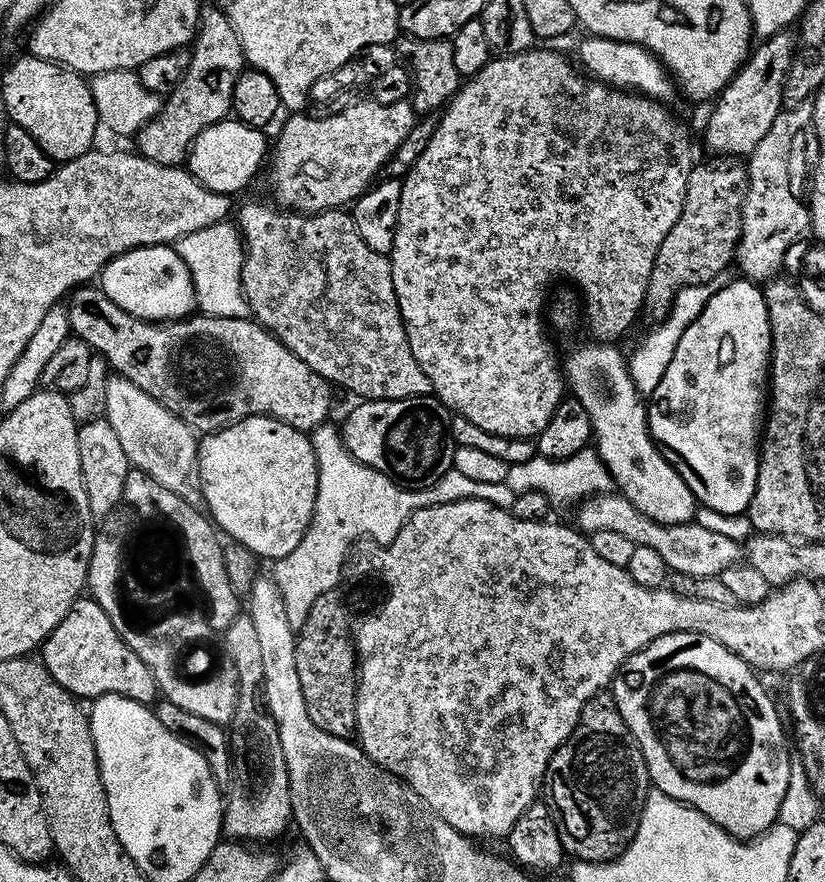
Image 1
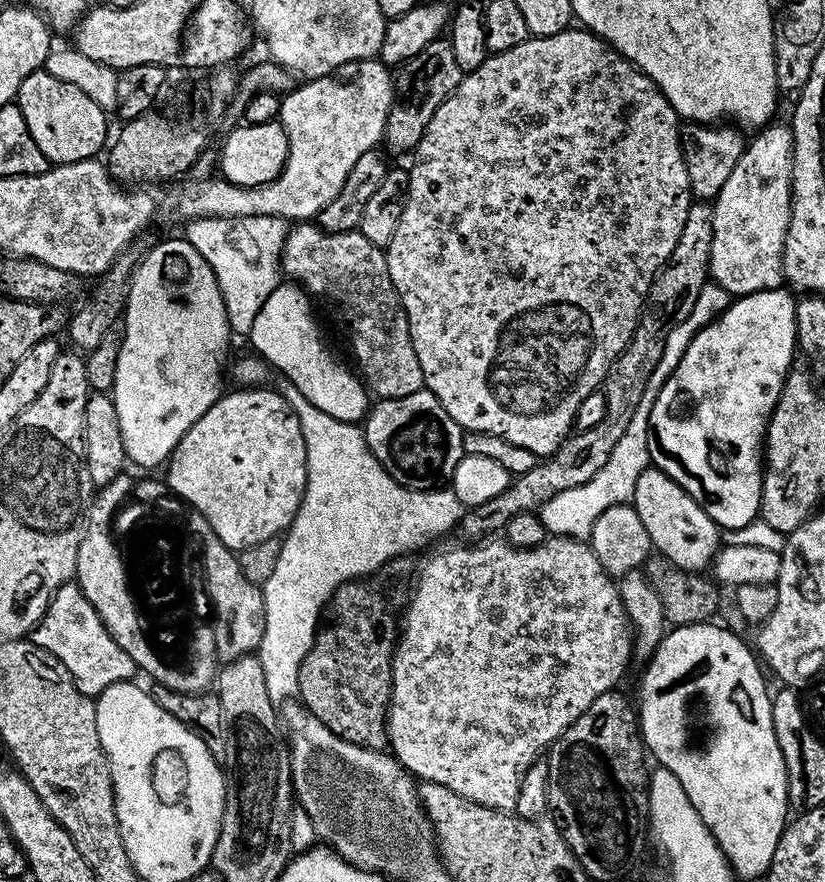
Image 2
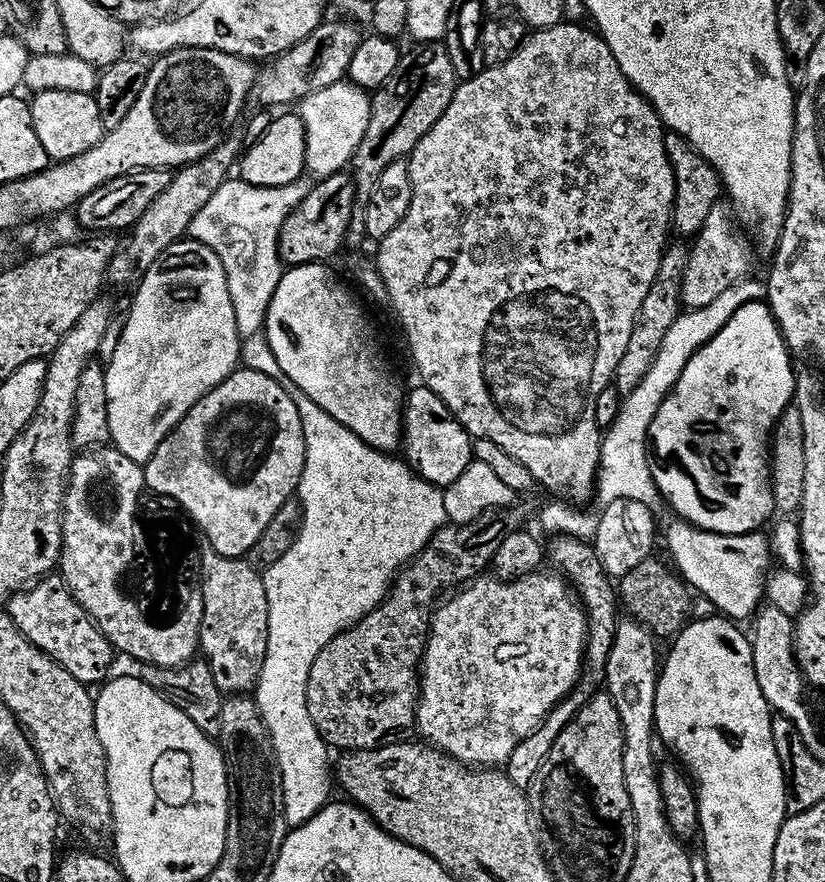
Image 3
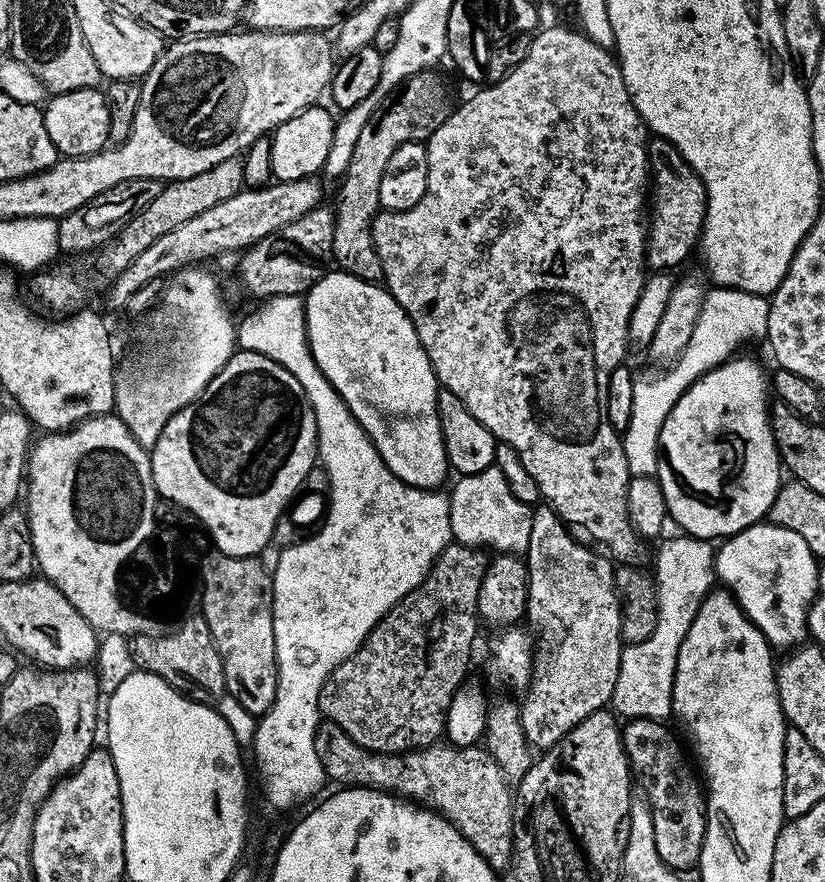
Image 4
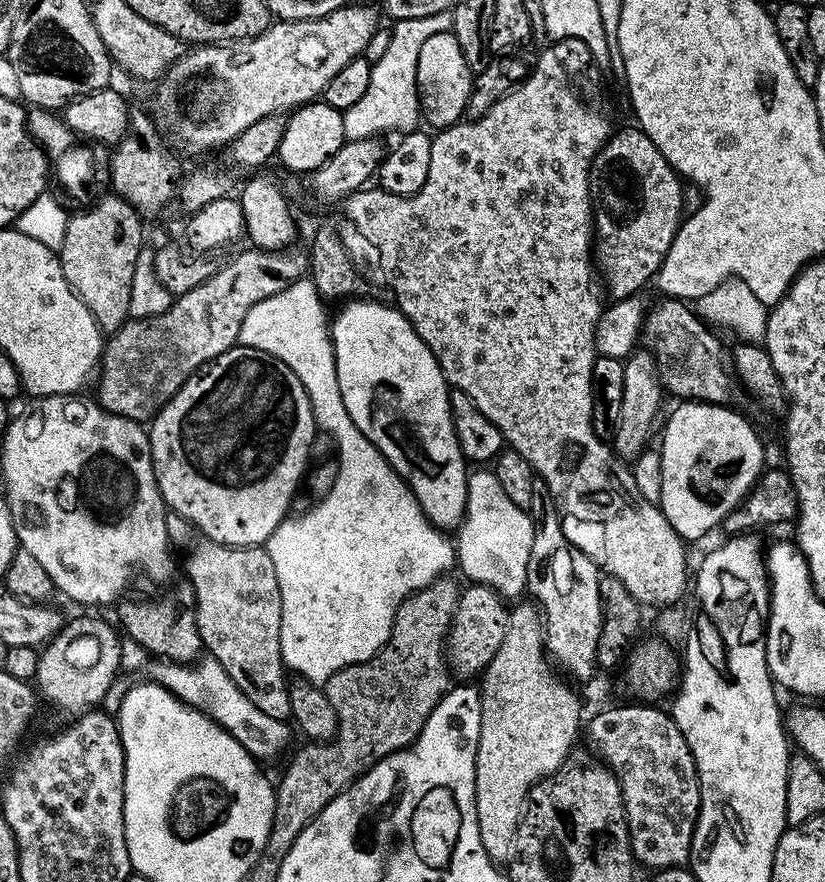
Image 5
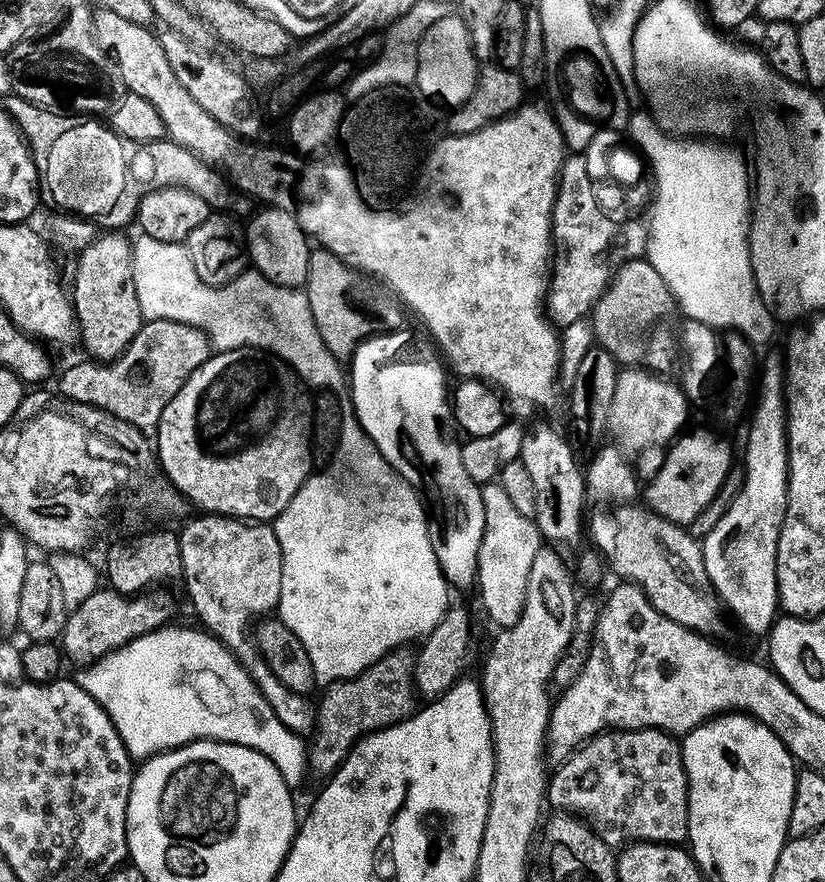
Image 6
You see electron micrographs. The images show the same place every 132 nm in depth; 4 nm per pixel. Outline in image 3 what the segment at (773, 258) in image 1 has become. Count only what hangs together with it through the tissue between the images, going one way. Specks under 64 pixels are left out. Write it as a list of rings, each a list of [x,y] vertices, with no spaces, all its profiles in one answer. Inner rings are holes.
[[[721,198],[714,206],[710,206],[710,214],[706,222],[702,222],[699,232],[688,248],[688,262],[680,279],[680,302],[685,309],[710,306],[710,302],[714,302],[714,298],[718,298],[722,290],[734,286],[749,275],[752,248],[740,231],[742,231],[741,225],[727,199]]]

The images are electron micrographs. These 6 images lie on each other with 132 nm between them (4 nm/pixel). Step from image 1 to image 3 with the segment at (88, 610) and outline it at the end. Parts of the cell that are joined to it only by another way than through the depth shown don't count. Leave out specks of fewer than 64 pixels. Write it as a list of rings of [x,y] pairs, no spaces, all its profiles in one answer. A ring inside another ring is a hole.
[[[49,574],[24,591],[15,592],[6,601],[6,611],[35,648],[43,648],[51,660],[61,664],[74,678],[78,678],[78,682],[93,686],[109,679],[113,671],[112,644],[102,634],[96,621],[88,615],[88,611],[72,596],[63,575]]]

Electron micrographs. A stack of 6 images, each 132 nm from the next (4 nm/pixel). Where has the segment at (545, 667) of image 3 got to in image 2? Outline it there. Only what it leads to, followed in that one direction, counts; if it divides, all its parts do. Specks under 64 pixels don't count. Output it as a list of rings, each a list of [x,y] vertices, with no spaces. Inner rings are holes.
[[[549,535],[548,539],[543,540],[542,543],[533,548],[516,548],[503,538],[488,538],[483,542],[473,544],[476,544],[473,548],[440,548],[437,552],[430,553],[421,564],[418,564],[418,571],[414,576],[416,589],[412,592],[412,601],[408,604],[408,613],[405,614],[404,620],[402,616],[402,627],[398,632],[396,646],[392,650],[392,701],[388,704],[387,747],[390,749],[391,755],[396,757],[397,762],[403,768],[407,768],[409,773],[417,781],[446,786],[450,790],[454,790],[454,794],[462,794],[462,798],[466,798],[470,802],[478,802],[487,808],[497,808],[499,812],[512,812],[516,807],[518,786],[522,782],[524,771],[534,761],[541,759],[547,753],[548,749],[552,747],[553,742],[588,709],[590,702],[594,702],[594,698],[613,691],[619,685],[616,683],[623,678],[624,671],[628,668],[628,660],[631,661],[633,659],[632,638],[634,632],[629,625],[626,610],[622,606],[622,598],[620,597],[620,589],[617,581],[608,575],[608,572],[602,566],[602,562],[598,562],[598,558],[594,554],[592,547],[585,543],[585,541],[573,540],[571,536]]]

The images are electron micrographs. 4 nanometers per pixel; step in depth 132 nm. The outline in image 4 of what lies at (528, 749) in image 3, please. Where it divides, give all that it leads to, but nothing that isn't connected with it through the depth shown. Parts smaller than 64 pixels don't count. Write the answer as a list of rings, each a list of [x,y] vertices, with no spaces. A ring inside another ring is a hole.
[[[540,506],[532,512],[530,542],[526,553],[528,565],[526,624],[538,643],[534,648],[532,678],[526,688],[528,701],[525,704],[521,703],[519,710],[524,737],[536,750],[553,748],[574,726],[581,724],[590,714],[601,711],[611,701],[615,683],[618,681],[622,649],[621,605],[613,576],[613,561],[599,551],[591,552],[587,548],[589,547],[587,543],[579,544],[568,532],[571,532],[569,525],[560,519],[553,508]]]

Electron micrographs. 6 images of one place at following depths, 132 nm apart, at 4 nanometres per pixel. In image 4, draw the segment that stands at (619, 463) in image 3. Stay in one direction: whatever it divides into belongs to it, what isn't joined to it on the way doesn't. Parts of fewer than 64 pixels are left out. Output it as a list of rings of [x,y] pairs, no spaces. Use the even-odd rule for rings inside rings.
[[[719,286],[707,289],[704,294],[703,304],[699,310],[698,320],[695,322],[694,331],[687,342],[686,350],[673,364],[665,369],[663,376],[658,376],[650,382],[644,382],[642,378],[636,380],[634,388],[634,407],[631,411],[630,422],[624,429],[622,439],[624,442],[624,453],[627,458],[627,466],[632,476],[651,476],[657,470],[657,458],[659,456],[659,440],[661,426],[665,418],[669,416],[670,410],[677,404],[678,398],[710,369],[716,368],[725,361],[731,359],[744,344],[756,340],[763,341],[768,335],[769,328],[769,306],[767,297],[752,295],[739,288],[722,288]]]

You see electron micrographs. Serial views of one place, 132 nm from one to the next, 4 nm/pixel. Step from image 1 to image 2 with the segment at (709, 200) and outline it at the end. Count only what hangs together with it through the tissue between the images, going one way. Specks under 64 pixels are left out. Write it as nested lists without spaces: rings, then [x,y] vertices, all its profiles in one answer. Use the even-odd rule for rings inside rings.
[[[693,203],[686,218],[686,226],[682,226],[682,234],[678,234],[678,242],[664,263],[664,267],[652,279],[648,288],[648,296],[640,310],[640,317],[628,345],[614,358],[610,370],[602,385],[605,396],[605,417],[596,426],[569,435],[553,456],[545,456],[534,470],[526,470],[526,474],[515,477],[506,491],[498,494],[498,498],[490,498],[490,502],[482,502],[482,506],[469,508],[460,519],[459,531],[464,531],[472,538],[488,538],[499,533],[504,524],[514,514],[536,512],[554,494],[562,494],[562,490],[574,490],[594,478],[606,462],[610,462],[610,454],[614,454],[614,446],[626,434],[626,426],[630,426],[630,418],[634,418],[634,410],[638,410],[638,402],[642,402],[642,394],[646,394],[646,386],[650,374],[662,359],[662,350],[666,350],[666,338],[670,338],[670,330],[682,322],[686,322],[690,310],[694,310],[694,302],[698,302],[698,294],[702,294],[705,284],[709,283],[708,263],[710,262],[710,242],[714,238],[712,210],[707,203]]]

